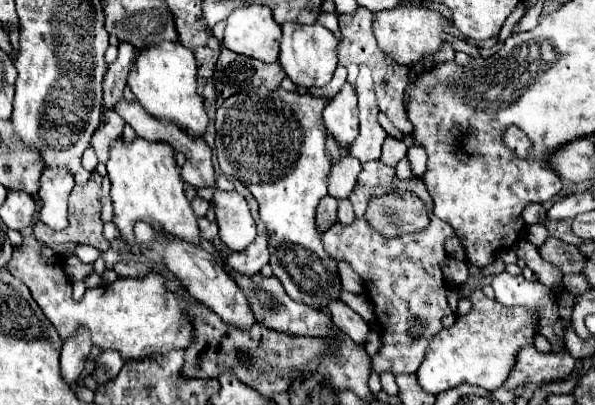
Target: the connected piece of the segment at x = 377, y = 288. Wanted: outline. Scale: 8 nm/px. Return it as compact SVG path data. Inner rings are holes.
M371 160L363 164L363 170L357 178L357 186L353 188L349 200L355 208L355 222L349 226L335 224L329 230L323 232L323 244L325 250L339 262L347 262L365 282L369 300L375 306L377 322L383 328L383 344L379 352L371 358L371 366L377 374L389 370L393 374L401 372L417 372L425 352L429 348L429 342L439 330L443 328L441 320L443 316L451 314L449 302L447 302L447 284L445 276L441 272L441 262L447 258L445 242L455 236L455 230L447 226L447 222L439 220L437 216L431 216L431 222L425 230L417 234L407 236L395 236L385 238L377 234L365 220L365 208L373 194L387 194L395 188L411 190L421 200L425 200L427 210L431 214L433 202L427 194L427 188L423 186L421 178L411 180L399 180L395 174L395 168L385 166L381 160ZM415 286L415 288L411 288Z

